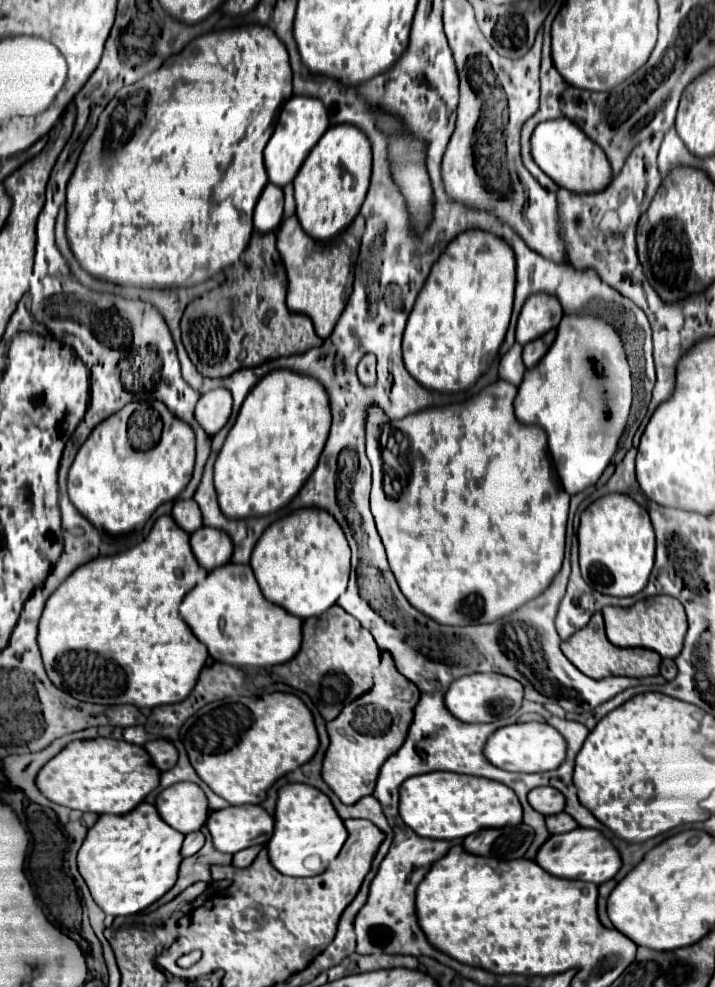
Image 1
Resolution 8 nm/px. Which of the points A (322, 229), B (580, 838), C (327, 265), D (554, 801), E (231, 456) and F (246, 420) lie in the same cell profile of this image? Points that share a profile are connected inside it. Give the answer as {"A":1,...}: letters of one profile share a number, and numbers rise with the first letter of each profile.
{"A":1,"B":2,"C":3,"D":4,"E":5,"F":5}

